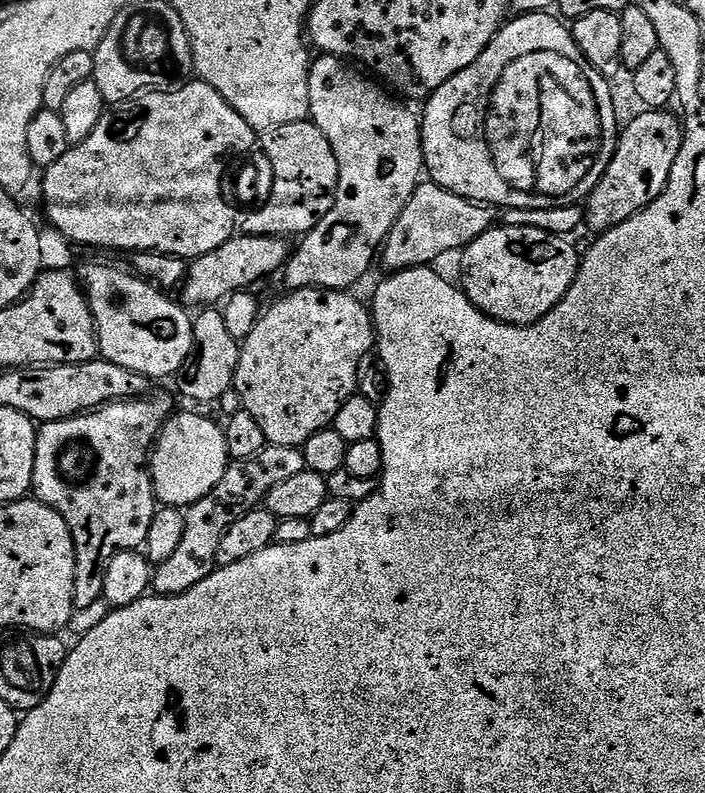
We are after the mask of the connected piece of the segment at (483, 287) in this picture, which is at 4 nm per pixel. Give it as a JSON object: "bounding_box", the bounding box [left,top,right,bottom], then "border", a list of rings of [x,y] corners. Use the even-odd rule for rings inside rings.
{"bounding_box":[459,226,582,324],"border":[[[493,226],[463,249],[459,287],[470,298],[474,307],[490,318],[501,320],[504,324],[533,324],[546,318],[546,314],[550,314],[550,310],[554,310],[554,306],[562,302],[566,290],[570,290],[578,274],[582,256],[579,251],[576,253],[572,242],[567,236],[555,236],[553,232],[537,228]]]}

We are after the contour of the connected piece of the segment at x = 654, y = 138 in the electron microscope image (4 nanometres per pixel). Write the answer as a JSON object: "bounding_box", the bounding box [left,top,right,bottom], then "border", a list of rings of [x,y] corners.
{"bounding_box":[584,110,685,234],"border":[[[644,110],[628,125],[623,125],[616,142],[616,152],[606,174],[589,194],[584,219],[592,234],[609,232],[614,226],[622,226],[634,214],[653,204],[664,192],[670,178],[670,170],[678,163],[685,129],[671,116],[668,110]]]}

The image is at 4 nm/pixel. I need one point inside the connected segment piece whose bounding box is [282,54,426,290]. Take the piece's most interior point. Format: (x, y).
(377, 140)

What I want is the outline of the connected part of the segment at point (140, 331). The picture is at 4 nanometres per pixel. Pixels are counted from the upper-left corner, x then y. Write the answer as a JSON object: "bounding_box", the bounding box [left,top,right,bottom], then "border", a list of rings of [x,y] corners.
{"bounding_box":[82,264,193,381],"border":[[[88,264],[84,268],[82,287],[88,297],[88,305],[96,323],[99,355],[114,366],[134,370],[153,381],[160,380],[163,376],[175,377],[192,349],[193,317],[188,316],[189,309],[183,303],[175,304],[168,297],[171,295],[167,291],[140,279],[127,267],[124,268],[115,268],[112,264]]]}

